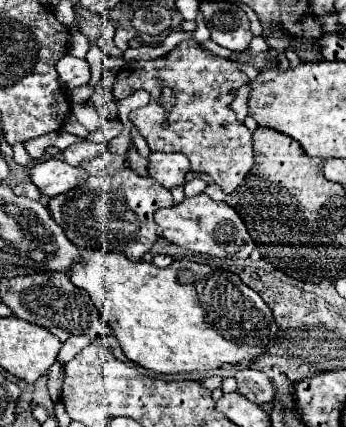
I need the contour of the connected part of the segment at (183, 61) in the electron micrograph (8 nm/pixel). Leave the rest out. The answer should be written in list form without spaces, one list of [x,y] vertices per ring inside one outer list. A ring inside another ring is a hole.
[[[183,41],[163,57],[125,65],[115,81],[113,93],[119,101],[137,89],[149,91],[151,103],[129,113],[129,119],[147,139],[147,145],[153,151],[177,151],[187,155],[193,171],[207,173],[225,195],[231,195],[255,165],[251,131],[245,127],[245,123],[239,123],[237,113],[229,107],[235,89],[247,81],[247,75],[239,71],[231,59],[209,55],[195,41]],[[155,79],[161,79],[169,89],[173,89],[175,105],[169,113],[161,105],[161,85]]]

